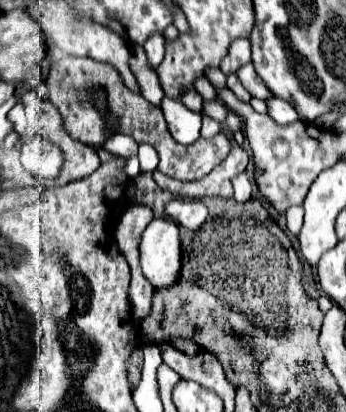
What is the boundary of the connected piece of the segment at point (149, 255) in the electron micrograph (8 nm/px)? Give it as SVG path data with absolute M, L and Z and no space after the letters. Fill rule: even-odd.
M154 218L142 234L140 264L144 276L151 280L154 288L174 286L182 266L178 226L168 220L170 218ZM168 228L172 232L172 239Z

